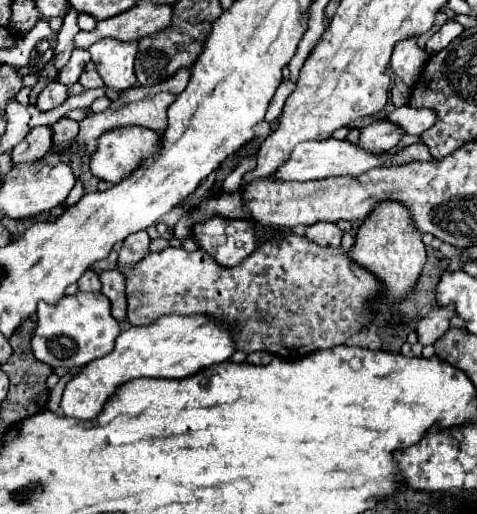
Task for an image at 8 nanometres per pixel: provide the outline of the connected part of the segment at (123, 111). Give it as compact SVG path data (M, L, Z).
M181 68L169 80L165 80L161 84L127 88L111 102L111 106L105 112L97 112L97 114L91 112L81 120L81 124L79 124L81 128L79 128L79 134L75 138L75 144L87 144L89 140L97 142L101 134L105 134L113 128L121 128L121 126L143 126L143 128L149 128L149 130L163 134L167 128L167 108L187 88L189 76L191 76L191 68Z

